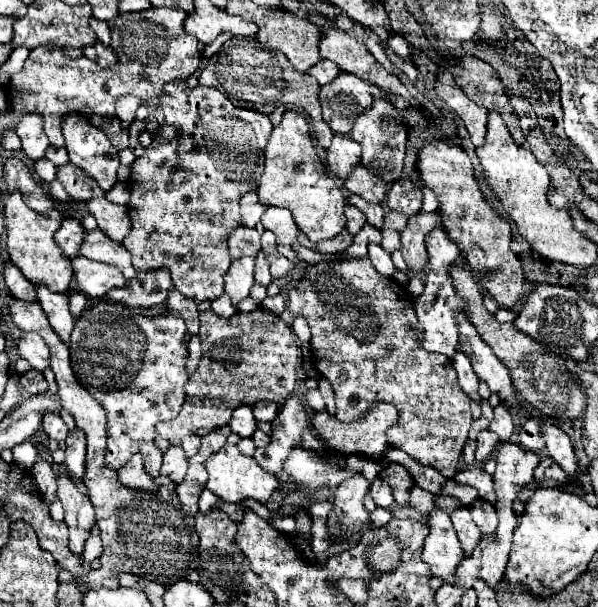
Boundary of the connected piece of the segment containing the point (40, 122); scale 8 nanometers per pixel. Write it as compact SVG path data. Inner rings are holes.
M36 113L24 115L20 119L20 123L16 125L16 135L22 141L22 149L32 161L42 159L44 153L46 153L46 147L50 145L42 127L44 127L44 119Z

